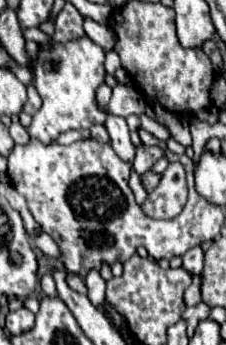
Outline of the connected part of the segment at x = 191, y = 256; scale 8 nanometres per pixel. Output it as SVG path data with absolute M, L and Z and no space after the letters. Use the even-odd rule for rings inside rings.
M192 247L190 251L184 253L184 269L190 271L192 275L200 275L202 273L202 265L204 265L204 251L202 247Z

